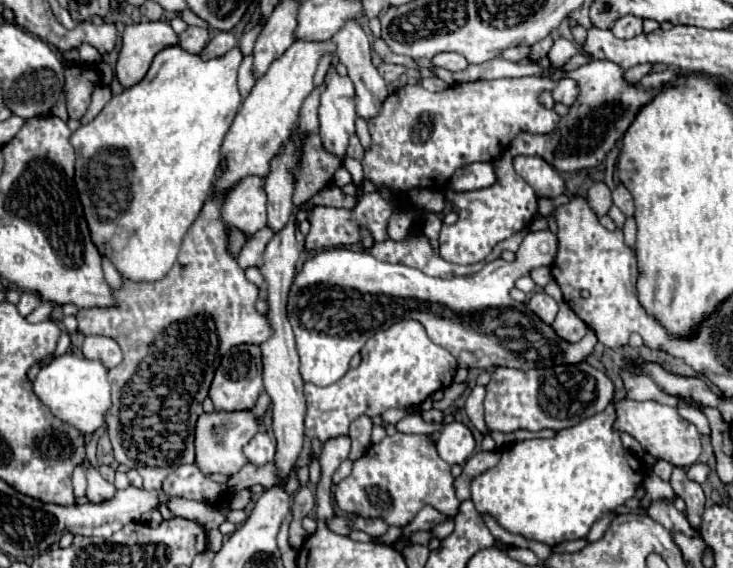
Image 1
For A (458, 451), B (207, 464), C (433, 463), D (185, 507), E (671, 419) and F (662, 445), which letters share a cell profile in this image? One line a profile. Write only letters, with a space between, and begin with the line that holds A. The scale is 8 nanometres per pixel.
A
B
C
D
E F

